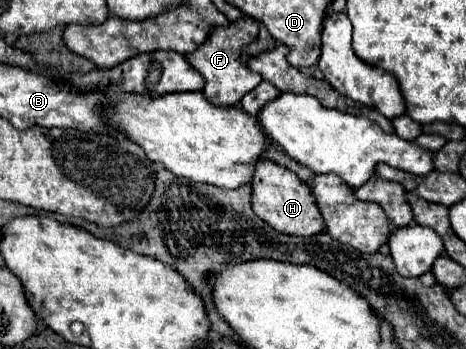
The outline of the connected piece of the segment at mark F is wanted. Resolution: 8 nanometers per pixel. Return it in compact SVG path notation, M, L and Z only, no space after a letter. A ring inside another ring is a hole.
M244 16L236 22L230 22L230 26L216 26L206 42L202 46L198 46L198 50L186 54L186 60L188 64L200 72L206 80L206 86L204 86L204 96L218 104L218 106L234 106L240 102L240 98L244 94L248 94L252 88L256 88L260 82L262 82L262 76L248 70L242 62L240 62L240 48L250 44L258 34L258 26L256 26L256 20L250 18L250 16Z

